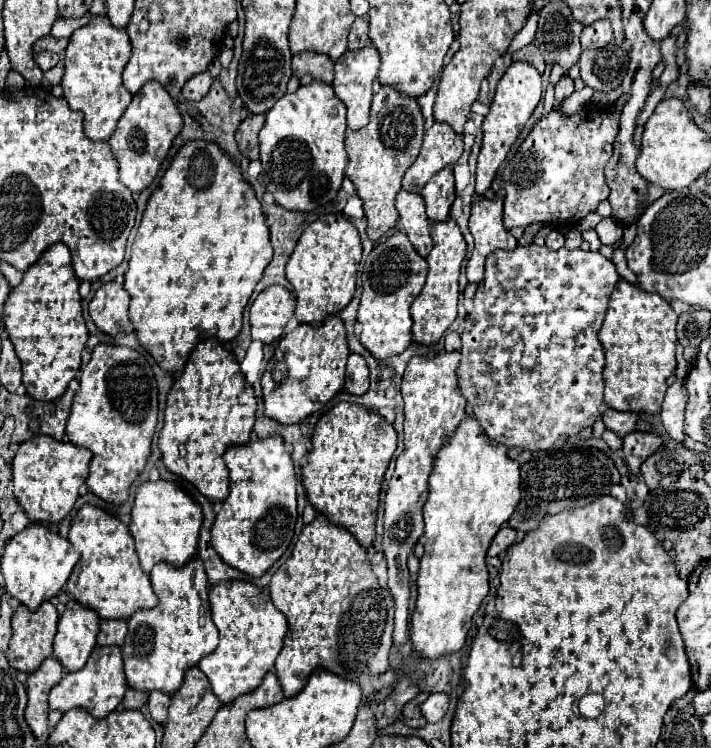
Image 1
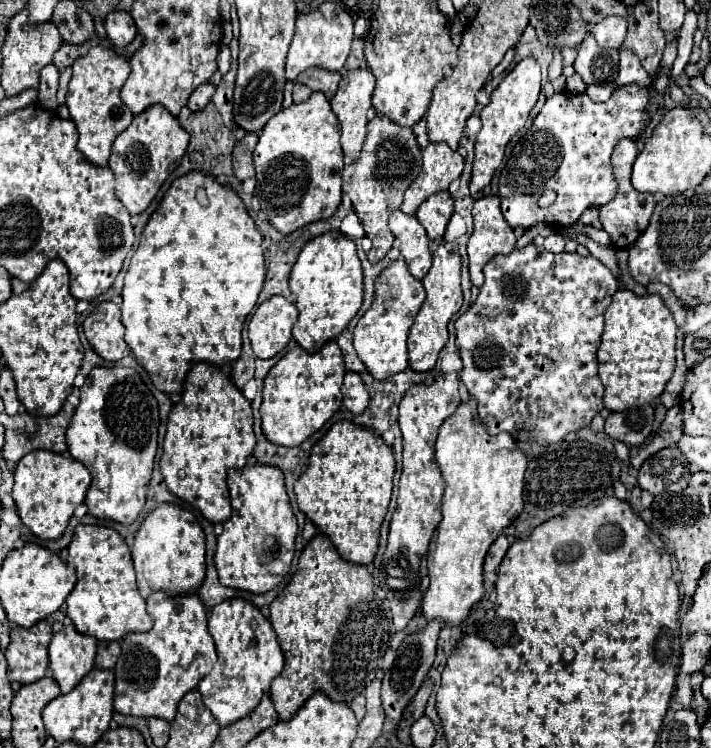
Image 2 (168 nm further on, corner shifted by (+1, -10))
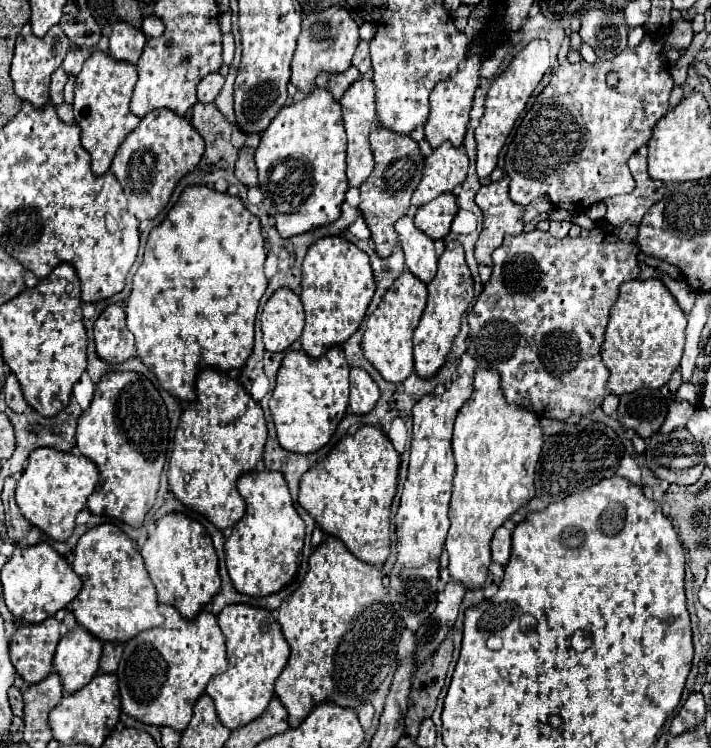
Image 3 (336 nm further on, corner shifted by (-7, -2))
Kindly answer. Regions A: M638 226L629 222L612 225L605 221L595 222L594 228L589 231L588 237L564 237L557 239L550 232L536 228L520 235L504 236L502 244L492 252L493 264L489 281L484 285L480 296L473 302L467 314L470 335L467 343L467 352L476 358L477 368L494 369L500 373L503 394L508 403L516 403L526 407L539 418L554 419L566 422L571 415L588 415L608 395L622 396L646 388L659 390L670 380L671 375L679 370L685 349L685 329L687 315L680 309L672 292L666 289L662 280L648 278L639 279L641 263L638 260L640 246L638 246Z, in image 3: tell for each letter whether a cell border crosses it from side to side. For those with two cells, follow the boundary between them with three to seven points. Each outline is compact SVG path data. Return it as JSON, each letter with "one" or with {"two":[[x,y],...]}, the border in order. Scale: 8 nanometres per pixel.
{"A":{"two":[[638,278],[626,280],[619,286],[609,309],[599,351],[608,372],[608,392]]}}

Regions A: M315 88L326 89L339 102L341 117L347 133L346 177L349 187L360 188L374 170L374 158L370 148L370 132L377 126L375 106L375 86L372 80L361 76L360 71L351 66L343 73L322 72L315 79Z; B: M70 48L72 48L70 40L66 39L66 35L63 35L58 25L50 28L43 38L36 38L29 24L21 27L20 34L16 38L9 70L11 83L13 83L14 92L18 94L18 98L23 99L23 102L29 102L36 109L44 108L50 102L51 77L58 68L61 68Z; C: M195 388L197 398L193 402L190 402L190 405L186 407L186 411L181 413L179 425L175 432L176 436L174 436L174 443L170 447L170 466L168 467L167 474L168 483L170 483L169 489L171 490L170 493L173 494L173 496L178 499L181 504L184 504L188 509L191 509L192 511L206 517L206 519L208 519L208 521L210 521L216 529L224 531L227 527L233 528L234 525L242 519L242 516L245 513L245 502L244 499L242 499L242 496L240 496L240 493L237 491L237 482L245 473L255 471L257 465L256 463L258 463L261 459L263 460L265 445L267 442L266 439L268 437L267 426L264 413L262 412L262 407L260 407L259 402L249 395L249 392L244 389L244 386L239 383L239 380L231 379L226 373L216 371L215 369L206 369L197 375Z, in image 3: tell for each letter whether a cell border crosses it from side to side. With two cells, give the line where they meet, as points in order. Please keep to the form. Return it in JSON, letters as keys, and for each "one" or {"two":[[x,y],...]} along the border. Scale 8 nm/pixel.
{"A":{"two":[[360,75],[345,91],[339,102]]},"B":"one","C":"one"}

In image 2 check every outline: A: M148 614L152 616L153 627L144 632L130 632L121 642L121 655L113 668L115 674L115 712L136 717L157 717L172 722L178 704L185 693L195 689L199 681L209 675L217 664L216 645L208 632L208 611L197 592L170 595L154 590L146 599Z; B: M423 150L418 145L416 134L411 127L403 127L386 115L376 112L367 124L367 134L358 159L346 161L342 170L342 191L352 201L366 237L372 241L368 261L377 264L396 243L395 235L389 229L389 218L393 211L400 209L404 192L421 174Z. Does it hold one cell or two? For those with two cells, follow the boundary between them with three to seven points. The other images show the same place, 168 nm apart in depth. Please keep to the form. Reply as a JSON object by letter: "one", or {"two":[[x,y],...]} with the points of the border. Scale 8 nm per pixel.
{"A":"one","B":"one"}

